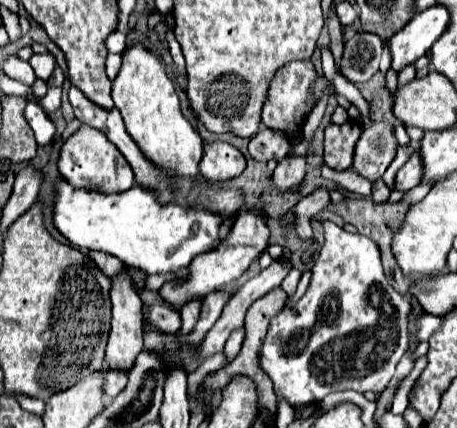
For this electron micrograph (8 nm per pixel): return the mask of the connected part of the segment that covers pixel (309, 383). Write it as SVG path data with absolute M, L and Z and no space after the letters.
M323 220L325 244L311 268L311 284L293 308L283 308L269 324L261 348L261 368L271 376L277 400L285 396L291 406L317 404L331 392L385 390L395 366L409 348L407 314L409 300L399 296L387 282L381 266L379 246L361 234L349 234L341 226Z

